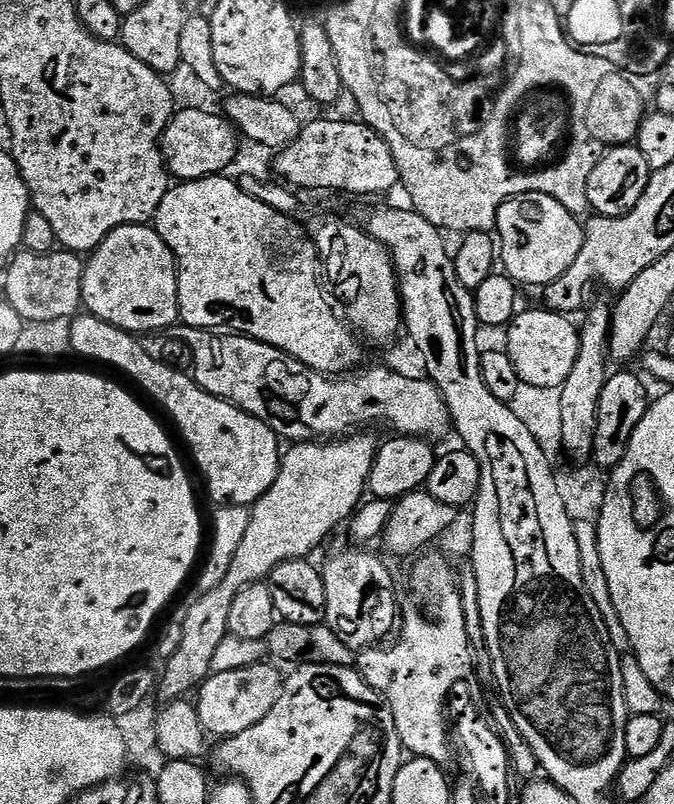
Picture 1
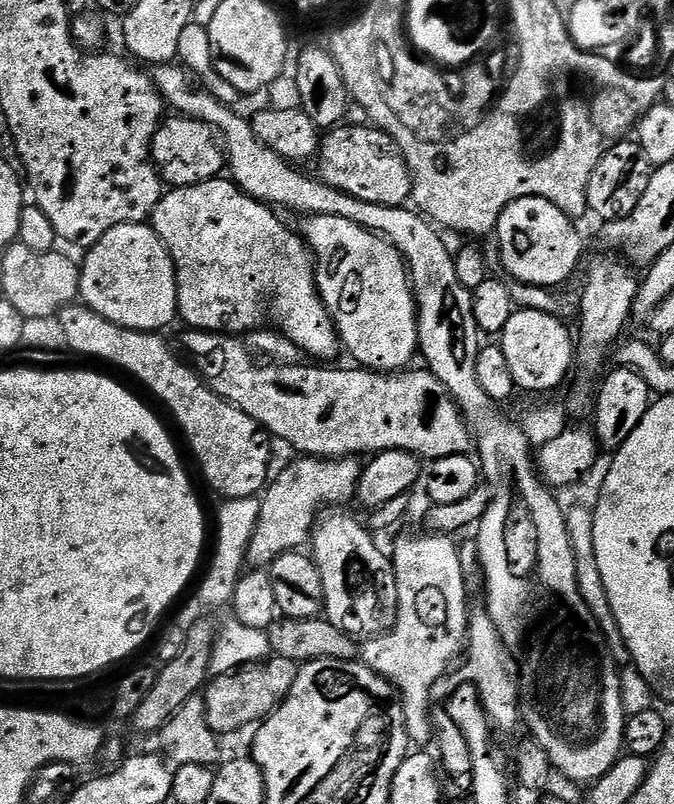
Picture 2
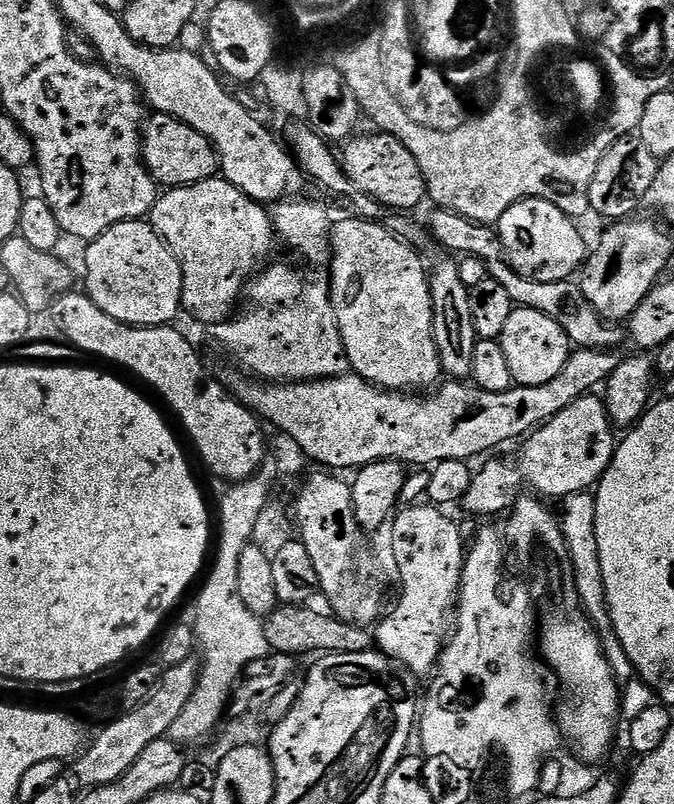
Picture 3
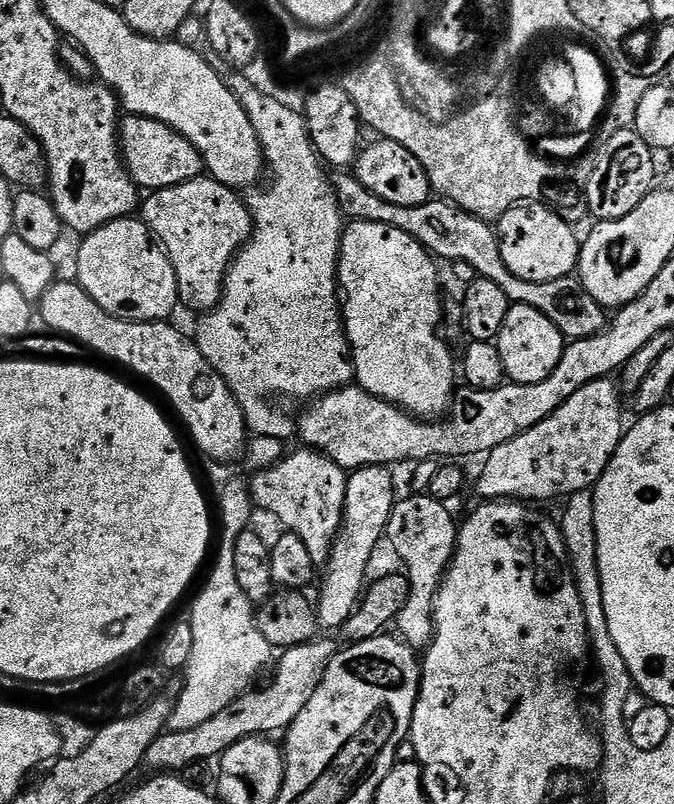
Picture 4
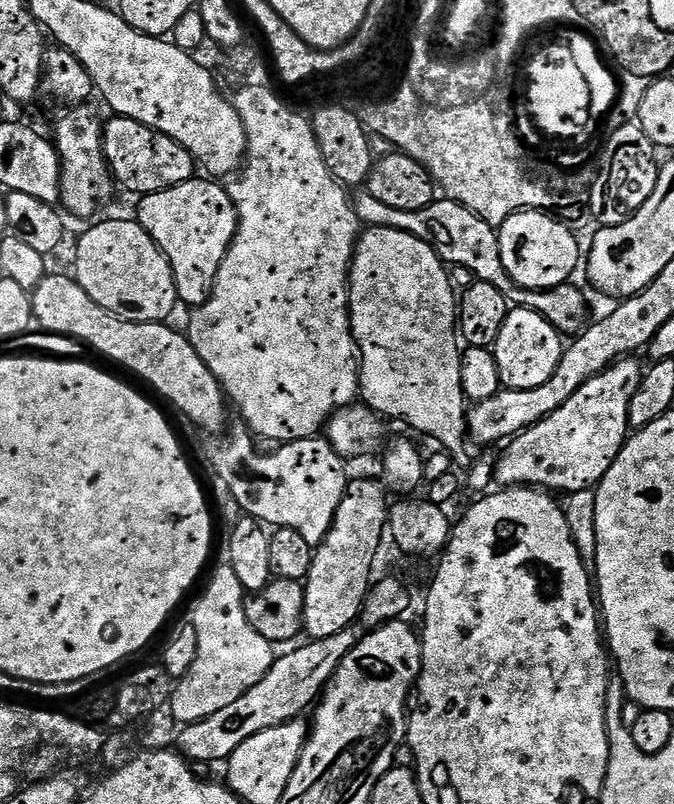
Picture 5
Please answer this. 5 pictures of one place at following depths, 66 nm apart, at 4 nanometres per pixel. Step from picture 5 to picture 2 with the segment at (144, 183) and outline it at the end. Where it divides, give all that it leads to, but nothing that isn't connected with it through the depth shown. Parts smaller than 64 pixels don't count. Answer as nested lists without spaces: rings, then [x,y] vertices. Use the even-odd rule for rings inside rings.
[[[172,114],[160,121],[152,139],[152,162],[161,181],[169,189],[189,188],[207,180],[215,180],[226,168],[226,152],[217,133],[209,124],[183,114]]]

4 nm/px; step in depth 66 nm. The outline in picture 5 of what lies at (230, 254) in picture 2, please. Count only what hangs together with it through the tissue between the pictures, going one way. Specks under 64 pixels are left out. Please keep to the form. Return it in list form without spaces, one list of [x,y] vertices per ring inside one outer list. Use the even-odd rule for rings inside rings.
[[[193,178],[173,188],[139,197],[140,209],[134,213],[135,219],[144,227],[146,234],[150,234],[154,243],[164,251],[164,256],[172,267],[179,303],[188,304],[187,306],[206,303],[216,281],[218,266],[222,266],[222,258],[226,258],[226,250],[230,250],[232,240],[236,237],[236,207],[227,187],[212,178],[200,179]]]

